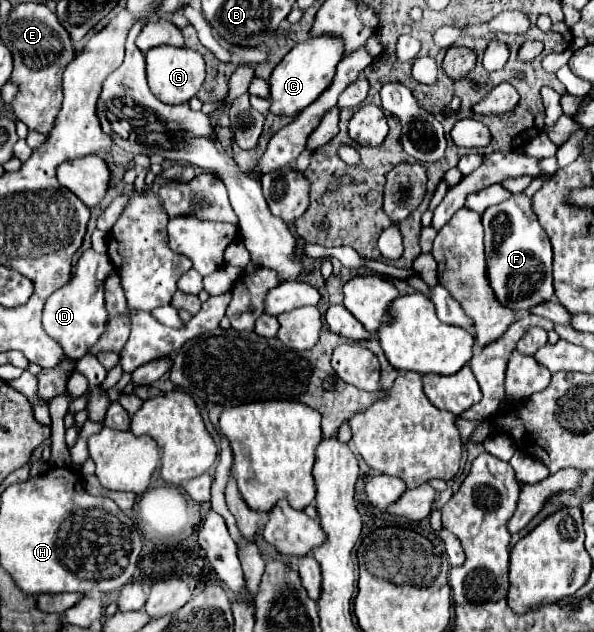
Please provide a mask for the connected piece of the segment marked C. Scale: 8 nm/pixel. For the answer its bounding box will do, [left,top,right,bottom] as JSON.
[270,38,342,118]

